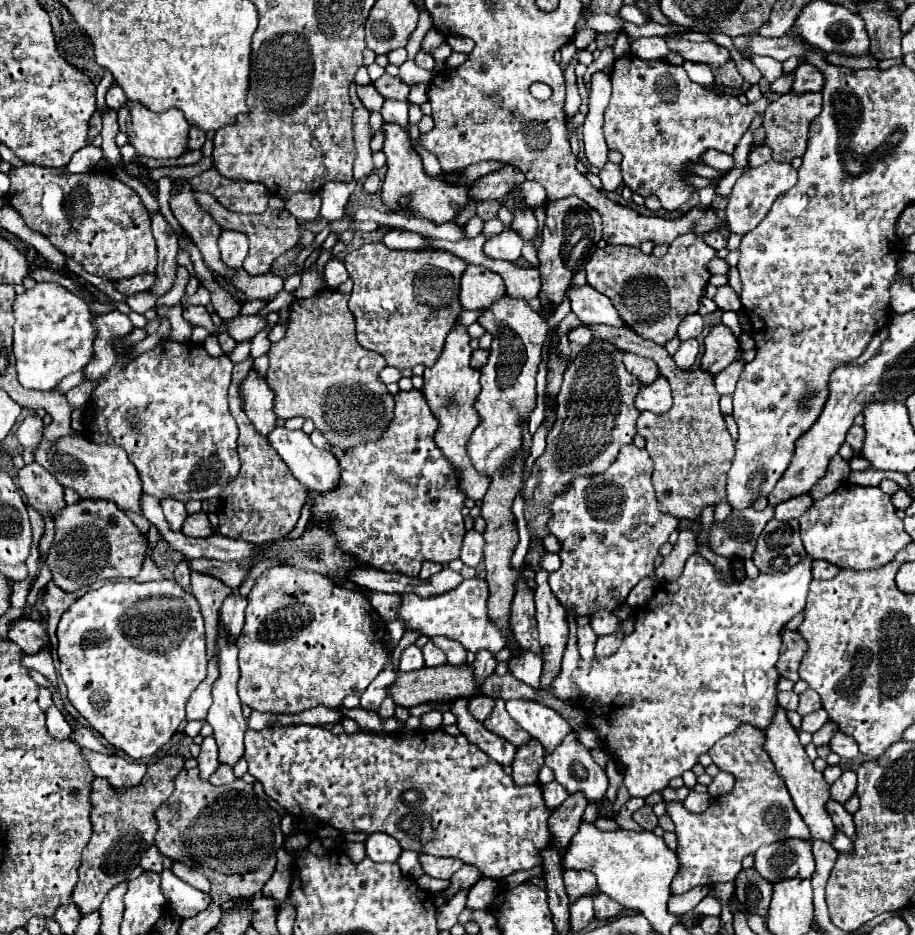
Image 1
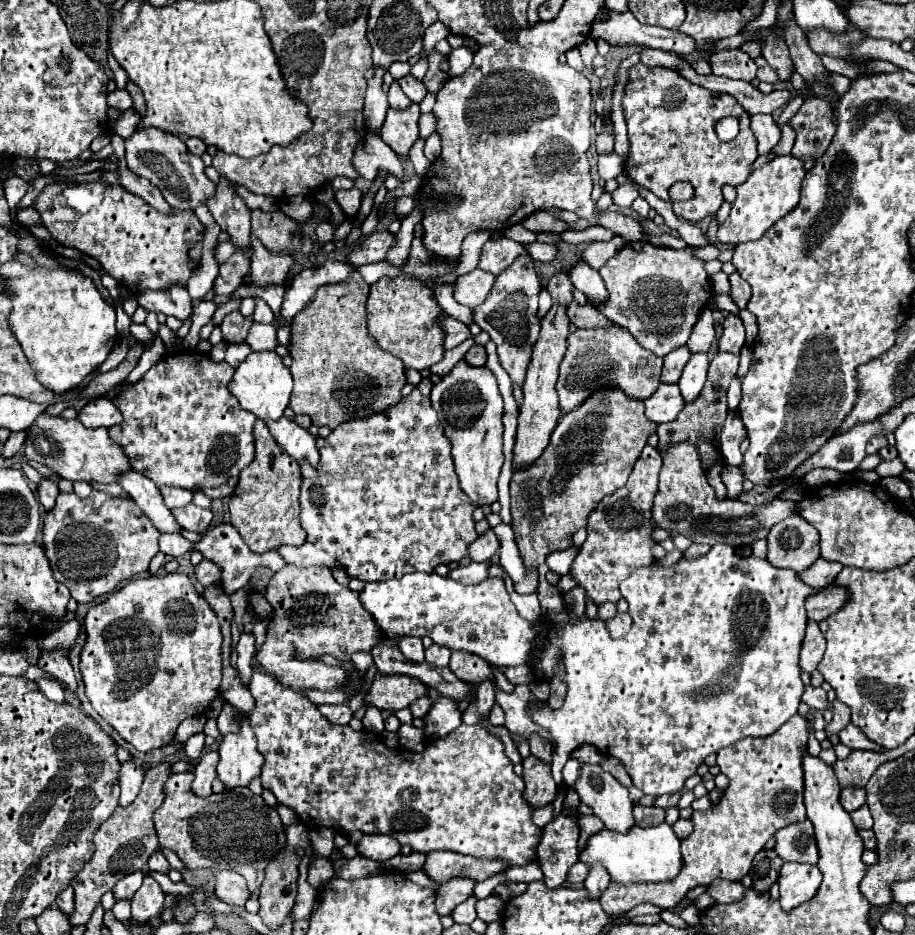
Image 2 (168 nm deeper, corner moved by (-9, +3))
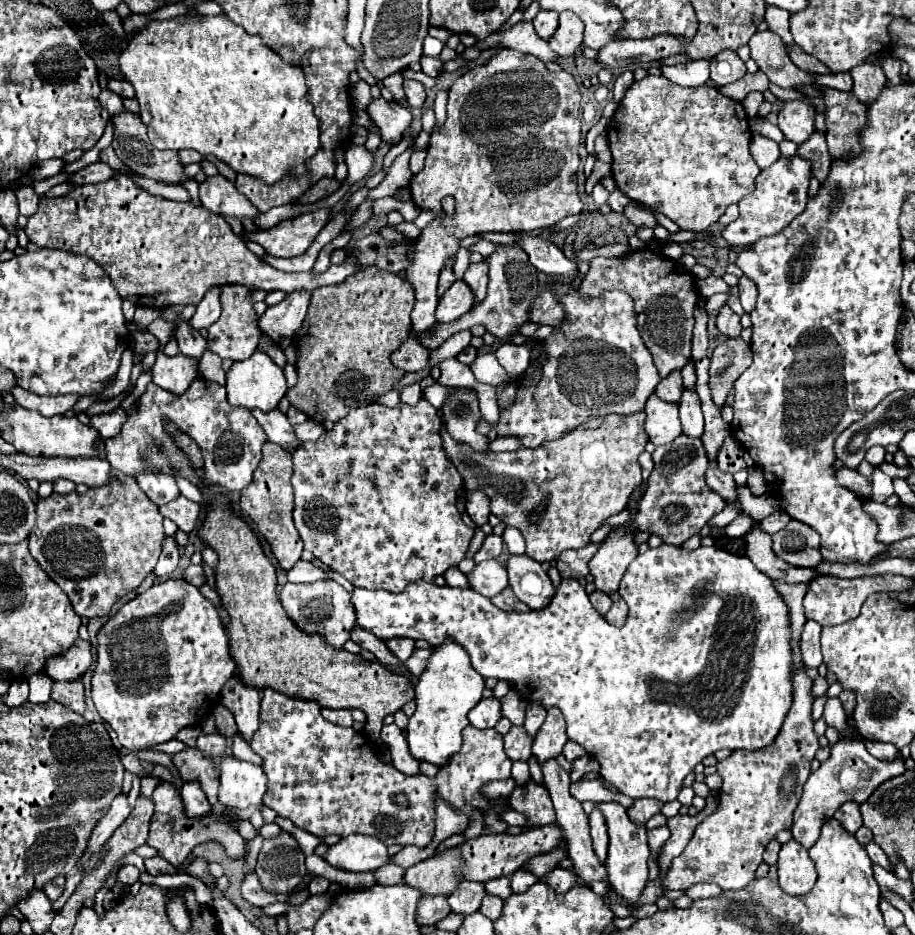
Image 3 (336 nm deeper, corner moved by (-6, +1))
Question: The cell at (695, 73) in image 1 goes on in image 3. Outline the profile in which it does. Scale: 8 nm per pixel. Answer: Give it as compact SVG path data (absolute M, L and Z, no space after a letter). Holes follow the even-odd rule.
M693 60L687 64L661 66L661 72L669 82L679 84L683 88L701 86L709 80L709 62L707 60Z

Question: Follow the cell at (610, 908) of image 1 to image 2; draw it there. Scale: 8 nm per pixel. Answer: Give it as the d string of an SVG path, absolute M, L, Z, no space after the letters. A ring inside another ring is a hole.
M796 714L772 736L744 738L728 748L722 748L718 752L718 766L722 774L730 778L730 786L716 806L706 812L692 814L690 820L694 824L694 832L682 840L684 872L668 884L632 884L632 888L624 888L624 884L610 882L606 892L600 896L604 912L608 916L620 916L642 902L672 908L696 886L708 886L718 878L742 880L748 874L754 856L776 834L776 830L790 826L792 822L806 820L802 804L804 780L800 768L800 756L806 742L806 720Z

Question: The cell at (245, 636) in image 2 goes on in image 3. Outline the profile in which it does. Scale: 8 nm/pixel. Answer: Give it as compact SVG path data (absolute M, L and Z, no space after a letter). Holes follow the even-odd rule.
M231 678L221 690L221 704L231 710L239 726L239 736L247 742L253 740L253 734L259 728L259 704L261 692L245 686L239 678Z

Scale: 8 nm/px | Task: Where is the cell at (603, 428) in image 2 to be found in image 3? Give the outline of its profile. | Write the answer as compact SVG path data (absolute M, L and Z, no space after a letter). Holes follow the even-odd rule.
M645 412L633 416L617 416L609 414L605 418L589 418L589 426L581 426L581 430L573 430L573 434L565 434L565 438L557 438L553 442L545 442L537 450L519 448L515 452L477 452L457 442L449 436L445 422L441 424L443 450L447 458L453 462L457 472L465 482L467 492L483 492L489 498L491 514L495 514L507 526L519 528L527 542L527 556L533 560L545 562L555 560L557 554L569 548L581 548L591 542L591 534L613 514L619 514L627 502L631 492L641 482L641 466L637 462L639 454L645 450L649 442L645 432Z

